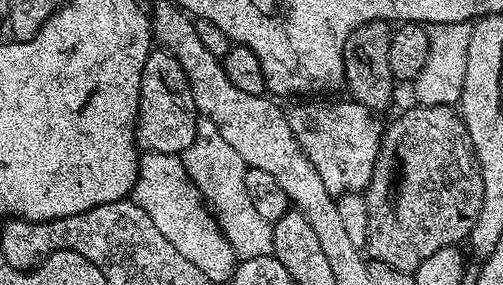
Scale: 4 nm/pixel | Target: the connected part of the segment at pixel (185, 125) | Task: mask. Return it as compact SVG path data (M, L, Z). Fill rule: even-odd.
M152 50L145 62L145 70L141 74L141 94L139 95L139 117L135 119L135 138L138 147L143 152L157 154L173 154L179 156L191 145L193 138L199 131L197 122L200 119L199 111L195 108L193 94L189 86L189 78L185 70L181 70L181 62L166 50Z

